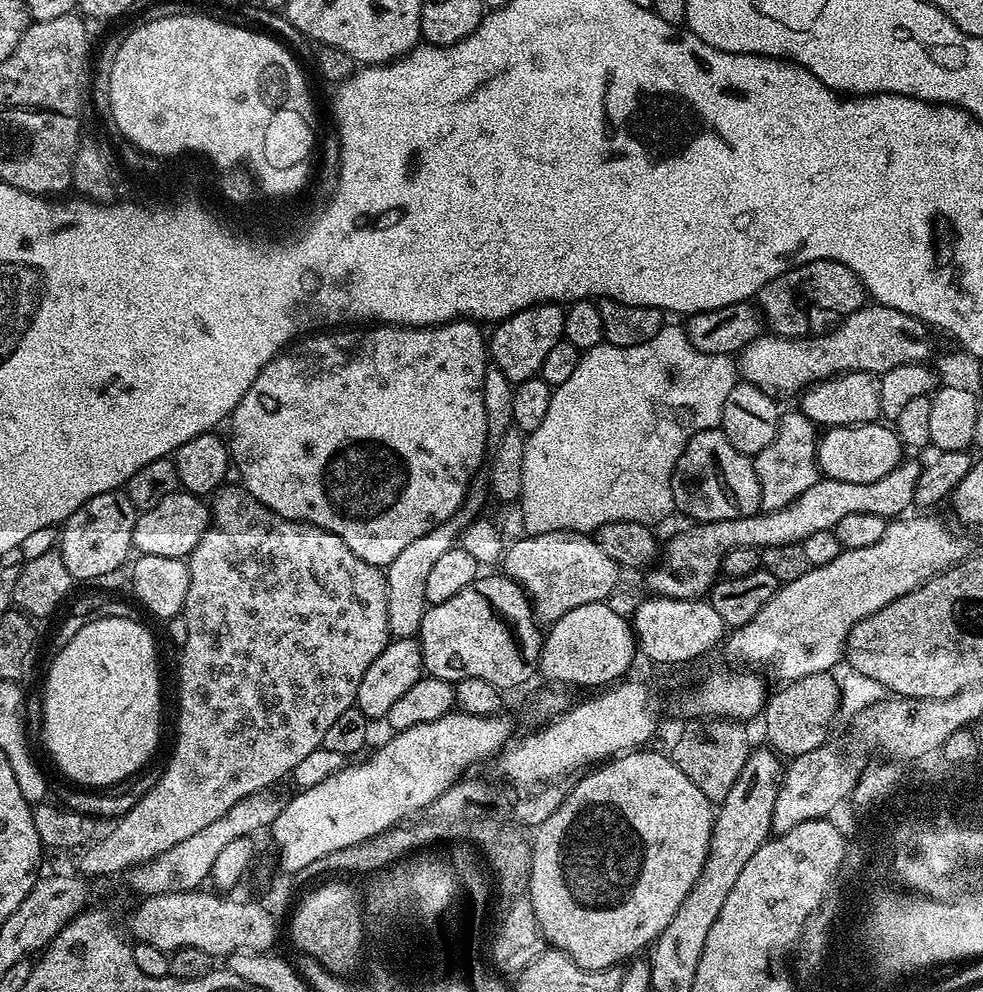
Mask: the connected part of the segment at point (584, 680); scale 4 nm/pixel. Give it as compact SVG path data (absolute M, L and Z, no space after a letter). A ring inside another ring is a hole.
M590 602L586 606L578 606L575 610L566 610L566 614L562 614L554 621L551 621L549 630L547 629L546 635L543 637L541 646L540 646L540 663L538 665L539 675L542 677L545 676L548 680L553 680L556 684L573 684L576 688L596 688L592 690L600 690L605 686L611 686L621 679L625 675L624 672L632 664L632 659L635 656L638 656L638 645L636 643L636 634L632 630L632 625L630 623L629 617L627 615L623 616L620 612L615 612L611 608L611 603L608 602Z

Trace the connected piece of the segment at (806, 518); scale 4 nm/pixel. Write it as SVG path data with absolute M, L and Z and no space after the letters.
M905 458L901 460L897 468L890 470L890 474L886 474L886 478L878 478L874 482L838 482L821 478L814 482L814 486L810 486L810 490L802 490L802 494L798 498L794 498L794 502L773 512L761 510L755 516L747 516L737 520L723 520L709 524L697 523L695 526L688 526L692 528L678 533L665 548L663 545L654 566L647 569L649 593L679 600L699 600L711 593L712 585L721 575L724 556L730 550L735 548L763 550L770 546L799 544L818 530L836 529L838 522L842 522L842 518L847 518L849 514L878 514L885 518L903 517L913 507L914 486L918 486L921 467L921 461Z

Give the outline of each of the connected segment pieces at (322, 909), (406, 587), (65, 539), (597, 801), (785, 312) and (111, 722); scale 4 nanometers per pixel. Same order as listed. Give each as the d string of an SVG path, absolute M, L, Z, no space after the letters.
M342 882L335 887L324 884L308 890L310 898L300 906L300 910L292 910L290 917L290 936L299 953L310 955L320 961L333 973L347 973L362 952L362 944L366 939L363 909L359 893L348 884Z
M473 487L469 491L464 507L448 520L445 524L439 524L436 528L431 528L422 538L414 538L394 562L386 565L386 575L388 578L388 631L396 638L412 638L420 631L420 623L425 612L430 605L426 598L426 578L430 575L430 570L436 565L436 561L441 554L446 554L446 550L457 547L460 533L481 515L480 507L484 504L485 489Z
M116 489L88 499L69 516L62 526L62 542L58 548L73 579L90 582L96 576L123 567L133 549L132 538L137 515L127 491Z
M633 750L623 753L593 767L591 769L593 772L589 776L581 775L579 777L581 780L573 788L567 789L558 810L554 810L554 814L550 814L550 818L546 818L546 822L542 822L535 829L536 836L534 835L534 839L531 841L533 873L530 874L529 892L532 909L538 918L538 926L544 934L545 941L553 949L565 952L567 956L574 958L574 962L578 962L578 966L590 970L614 968L623 965L629 958L643 953L640 951L644 947L645 951L660 935L660 932L666 930L666 926L674 918L674 914L678 914L686 894L690 894L690 890L698 882L704 869L704 863L708 860L708 847L712 842L714 823L712 801L706 798L706 794L702 794L702 790L698 790L698 786L694 786L694 782L690 782L690 778L686 778L686 774L682 774L682 770L678 770L675 762L665 753L663 756L660 752L648 751Z
M811 260L809 264L799 264L798 267L791 268L790 271L782 273L778 278L766 282L766 286L762 286L762 290L756 293L754 300L758 305L763 323L767 327L769 324L772 327L769 329L775 335L799 338L802 336L818 336L832 331L837 324L848 319L850 314L854 314L859 308L865 307L866 293L864 283L842 262Z
M131 615L97 616L97 620L89 619L88 624L82 626L82 630L74 634L74 638L70 638L70 642L59 645L60 653L53 658L52 665L48 668L48 677L44 680L44 744L48 747L53 762L64 771L61 773L67 779L93 790L104 790L109 786L123 785L141 770L147 769L148 759L155 754L156 747L160 744L160 664L156 661L156 640L146 625L132 620Z

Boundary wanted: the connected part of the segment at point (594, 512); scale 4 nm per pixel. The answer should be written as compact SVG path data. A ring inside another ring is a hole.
M665 326L650 338L650 342L642 342L642 346L626 346L619 348L607 342L587 349L581 355L580 361L574 369L574 374L562 385L553 387L550 406L546 409L546 418L538 430L527 433L525 439L525 453L522 461L522 486L518 506L520 516L524 519L525 533L537 536L547 532L582 532L595 533L603 524L629 520L639 524L656 526L659 520L667 518L674 512L672 503L672 475L676 469L678 458L682 458L682 450L686 450L686 442L694 438L702 430L720 428L722 406L726 406L726 398L730 390L738 382L738 364L732 356L715 356L706 354L695 348L684 333L683 327Z

